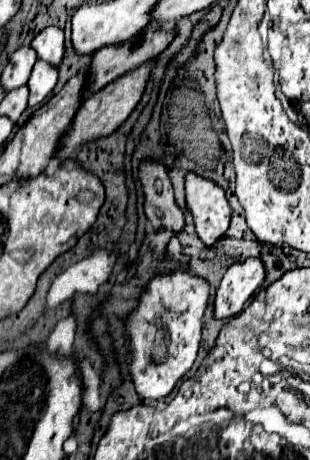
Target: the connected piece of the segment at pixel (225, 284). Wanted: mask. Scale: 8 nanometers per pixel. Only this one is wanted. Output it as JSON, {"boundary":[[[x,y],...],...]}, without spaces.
{"boundary":[[[248,257],[242,263],[228,267],[214,299],[214,315],[218,319],[228,319],[242,311],[244,303],[254,295],[254,291],[264,283],[266,267],[262,259]]]}

